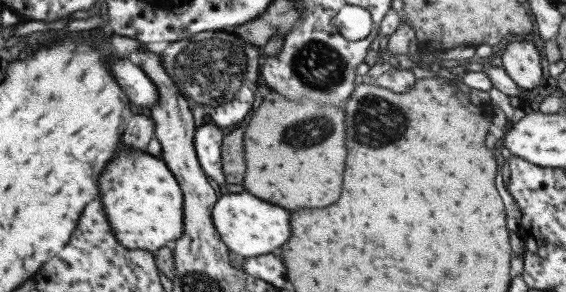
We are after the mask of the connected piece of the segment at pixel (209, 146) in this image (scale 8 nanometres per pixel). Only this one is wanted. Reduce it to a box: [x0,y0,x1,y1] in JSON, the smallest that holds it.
[194,122,225,186]

